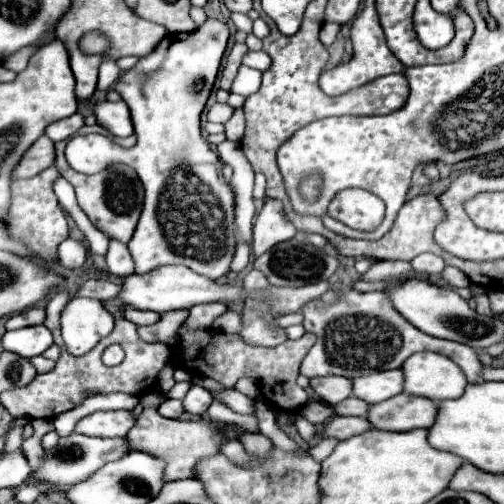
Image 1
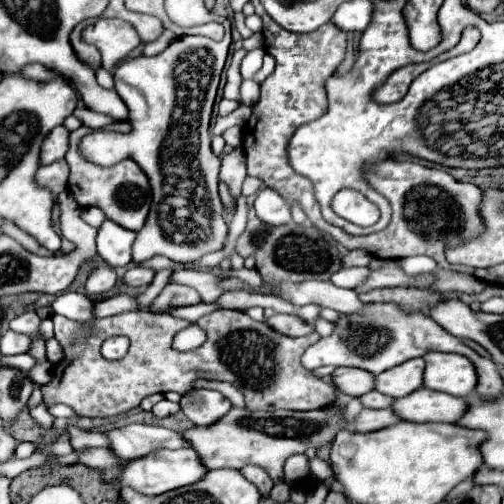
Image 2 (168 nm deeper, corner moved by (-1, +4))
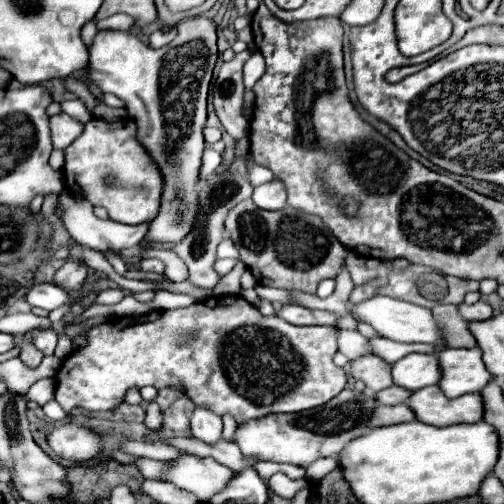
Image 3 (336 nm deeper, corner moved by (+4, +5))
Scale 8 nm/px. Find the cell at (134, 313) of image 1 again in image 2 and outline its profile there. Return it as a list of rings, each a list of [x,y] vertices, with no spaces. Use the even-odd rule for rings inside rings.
[[[115,295],[109,299],[103,299],[99,303],[95,303],[95,317],[109,317],[121,311],[133,311],[137,309],[137,303],[131,295]]]

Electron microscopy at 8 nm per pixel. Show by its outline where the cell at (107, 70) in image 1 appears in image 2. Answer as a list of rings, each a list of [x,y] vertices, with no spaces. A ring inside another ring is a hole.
[[[99,19],[83,33],[85,41],[93,43],[101,51],[103,67],[109,71],[141,43],[133,25],[121,19]]]

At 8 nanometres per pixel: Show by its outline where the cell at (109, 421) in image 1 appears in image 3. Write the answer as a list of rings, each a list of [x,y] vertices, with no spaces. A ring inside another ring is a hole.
[[[52,378],[38,380],[38,382],[36,382],[36,384],[32,384],[32,388],[28,390],[26,398],[28,398],[28,400],[38,402],[38,406],[48,404],[48,402],[54,398],[54,380],[52,380]]]

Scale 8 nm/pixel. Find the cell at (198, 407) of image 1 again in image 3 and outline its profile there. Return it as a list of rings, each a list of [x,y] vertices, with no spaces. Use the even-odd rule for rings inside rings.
[[[196,406],[192,412],[192,436],[206,442],[214,444],[222,438],[222,418],[216,416],[214,412],[208,412],[204,406]]]

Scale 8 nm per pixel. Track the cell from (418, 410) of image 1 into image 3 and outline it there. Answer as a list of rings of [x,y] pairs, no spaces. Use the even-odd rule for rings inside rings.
[[[428,386],[412,392],[412,396],[408,398],[408,406],[420,422],[432,426],[452,426],[482,420],[480,394],[466,394],[450,400],[438,386]]]

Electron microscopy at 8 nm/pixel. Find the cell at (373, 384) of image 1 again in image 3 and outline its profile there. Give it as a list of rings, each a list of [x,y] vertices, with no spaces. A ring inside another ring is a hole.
[[[408,354],[392,364],[392,382],[410,392],[436,384],[440,368],[434,354]]]

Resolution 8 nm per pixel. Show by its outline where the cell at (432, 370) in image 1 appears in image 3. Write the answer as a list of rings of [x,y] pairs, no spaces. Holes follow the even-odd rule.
[[[446,348],[436,352],[436,358],[440,364],[438,388],[448,398],[480,392],[492,378],[482,362],[480,348]]]

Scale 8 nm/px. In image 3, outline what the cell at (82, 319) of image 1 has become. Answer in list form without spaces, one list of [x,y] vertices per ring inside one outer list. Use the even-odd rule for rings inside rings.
[[[38,284],[34,286],[28,294],[28,304],[30,306],[38,306],[38,308],[50,308],[56,310],[64,304],[72,304],[72,296],[70,292],[54,286],[54,284]]]

